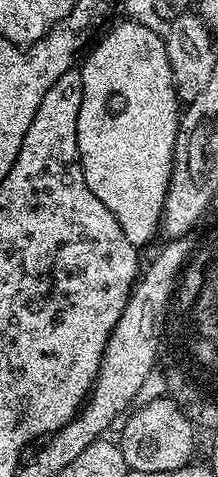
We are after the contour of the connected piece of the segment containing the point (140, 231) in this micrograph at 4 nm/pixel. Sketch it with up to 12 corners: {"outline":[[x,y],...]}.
{"outline":[[124,19],[82,61],[85,182],[144,246],[181,101],[163,37]]}

